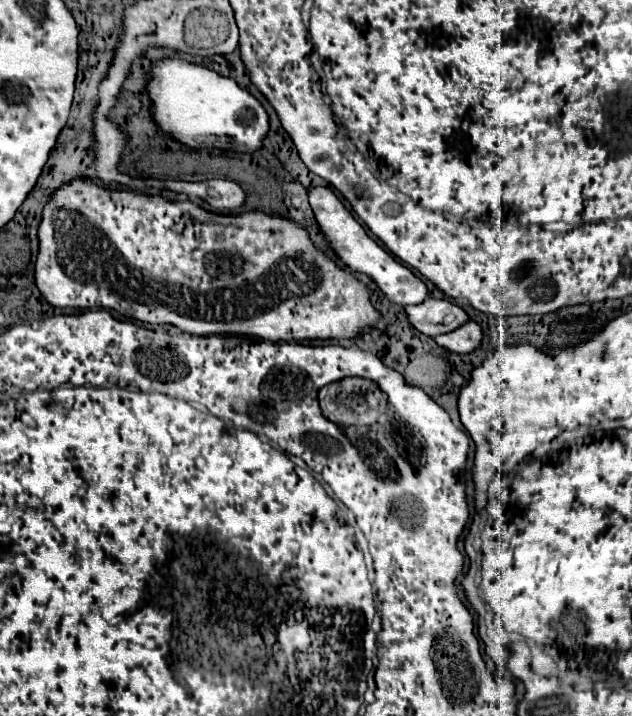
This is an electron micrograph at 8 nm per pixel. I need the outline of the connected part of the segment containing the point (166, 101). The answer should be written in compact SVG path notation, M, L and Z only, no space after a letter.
M164 59L158 61L152 69L152 79L148 83L148 93L152 99L152 117L156 121L156 125L168 133L172 139L182 141L184 145L198 149L198 147L224 147L226 145L226 137L232 137L232 145L238 151L256 151L262 145L264 135L268 133L268 115L264 111L264 107L260 105L260 101L256 97L252 97L246 89L238 87L234 79L222 77L206 67L200 65L192 65L186 63L182 59Z

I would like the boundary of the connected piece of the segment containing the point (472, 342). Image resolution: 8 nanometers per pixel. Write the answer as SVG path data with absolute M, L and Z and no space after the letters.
M468 321L452 333L434 337L434 341L452 353L472 353L484 341L484 329L478 323Z

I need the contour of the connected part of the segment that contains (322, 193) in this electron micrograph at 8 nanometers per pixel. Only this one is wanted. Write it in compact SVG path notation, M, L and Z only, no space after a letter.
M310 187L310 207L316 215L316 221L320 225L320 229L324 231L324 235L328 237L332 249L336 251L336 255L342 259L342 263L358 273L370 275L378 287L382 289L382 293L398 305L414 305L414 303L422 303L428 297L428 287L426 281L422 277L418 277L412 269L408 269L406 265L402 265L398 259L394 259L384 247L380 247L372 237L368 237L366 229L358 223L358 219L344 207L344 203L334 195L334 191L330 187Z

